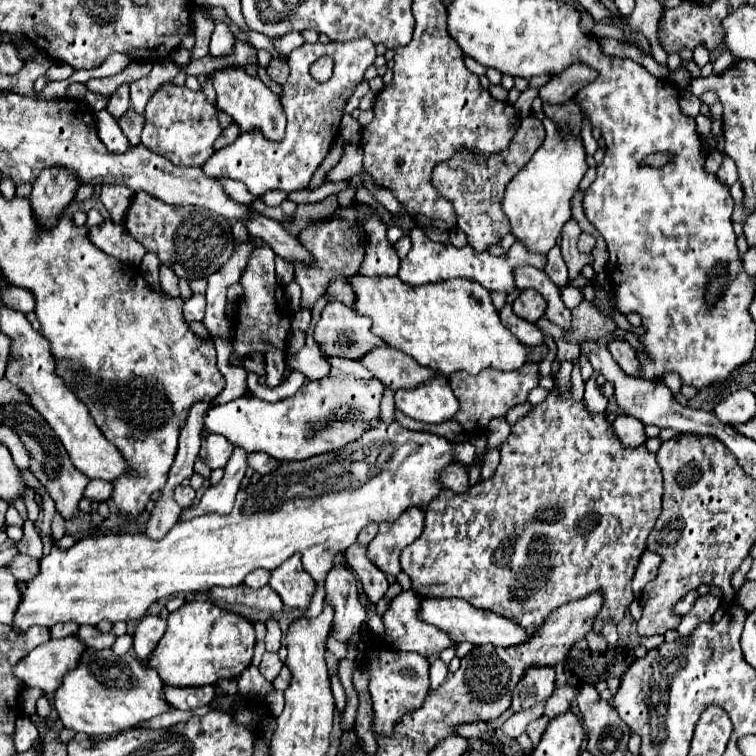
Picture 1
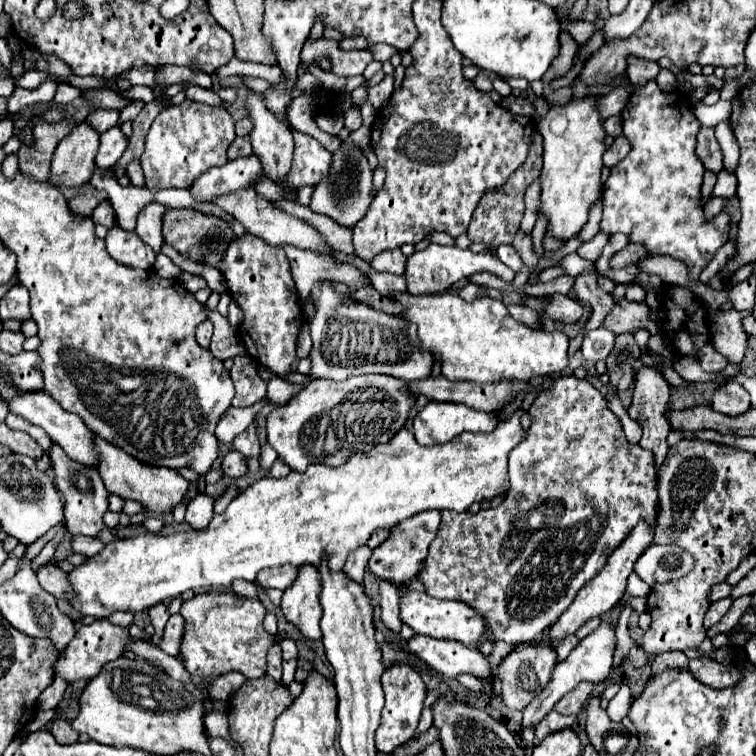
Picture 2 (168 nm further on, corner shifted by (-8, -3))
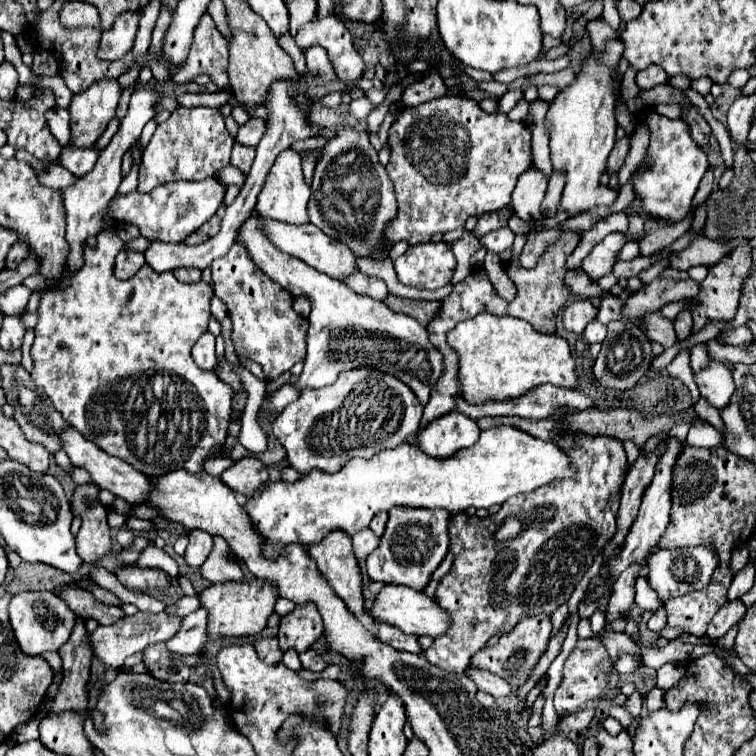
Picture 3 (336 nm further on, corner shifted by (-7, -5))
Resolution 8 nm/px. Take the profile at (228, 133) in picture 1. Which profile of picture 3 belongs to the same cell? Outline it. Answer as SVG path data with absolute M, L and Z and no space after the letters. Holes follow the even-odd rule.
M241 143L233 145L231 165L235 165L243 175L247 175L247 169L251 169L253 159L255 159L255 147L247 147L247 145L241 145Z

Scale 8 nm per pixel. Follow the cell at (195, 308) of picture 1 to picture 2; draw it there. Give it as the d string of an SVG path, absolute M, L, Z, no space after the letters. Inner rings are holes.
M206 319L202 325L196 327L196 341L202 347L208 347L210 345L210 337L212 337L212 323Z

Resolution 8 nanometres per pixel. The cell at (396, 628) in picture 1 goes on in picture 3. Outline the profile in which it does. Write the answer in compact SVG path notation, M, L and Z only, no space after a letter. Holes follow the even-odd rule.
M467 669L465 673L475 681L475 685L481 691L491 693L495 699L497 697L505 697L505 695L511 693L511 685L503 677L499 677L499 675L493 675L489 671L479 671L479 669Z

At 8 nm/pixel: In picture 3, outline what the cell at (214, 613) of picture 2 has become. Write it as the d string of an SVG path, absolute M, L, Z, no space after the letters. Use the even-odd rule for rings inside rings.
M243 579L243 581L225 581L219 585L207 587L201 595L201 607L209 609L209 639L223 637L255 637L267 627L267 619L275 609L279 593L275 585L263 579Z

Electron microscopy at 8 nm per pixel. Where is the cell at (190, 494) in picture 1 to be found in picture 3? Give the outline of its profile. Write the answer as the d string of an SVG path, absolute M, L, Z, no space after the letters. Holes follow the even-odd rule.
M189 531L189 545L185 551L185 563L191 569L197 569L205 563L213 549L213 537L203 531Z

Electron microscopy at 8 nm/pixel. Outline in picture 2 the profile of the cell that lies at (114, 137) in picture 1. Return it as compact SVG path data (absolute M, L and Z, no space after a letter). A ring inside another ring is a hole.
M120 125L110 127L106 133L100 135L100 149L96 153L96 165L102 167L112 167L128 147L128 139L122 133Z

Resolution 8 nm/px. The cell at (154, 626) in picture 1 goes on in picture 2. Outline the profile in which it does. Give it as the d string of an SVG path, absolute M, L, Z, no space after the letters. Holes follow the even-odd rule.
M172 615L164 627L164 635L162 635L158 647L168 655L178 657L178 647L182 641L182 629L184 629L182 615Z

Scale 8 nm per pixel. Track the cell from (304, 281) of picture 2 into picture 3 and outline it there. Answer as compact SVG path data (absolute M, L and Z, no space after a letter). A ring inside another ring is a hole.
M353 273L353 277L347 277L347 281L343 281L345 285L349 285L355 293L361 293L361 295L367 295L375 301L385 301L387 297L387 287L381 279L375 279L375 277L367 277L363 273Z

